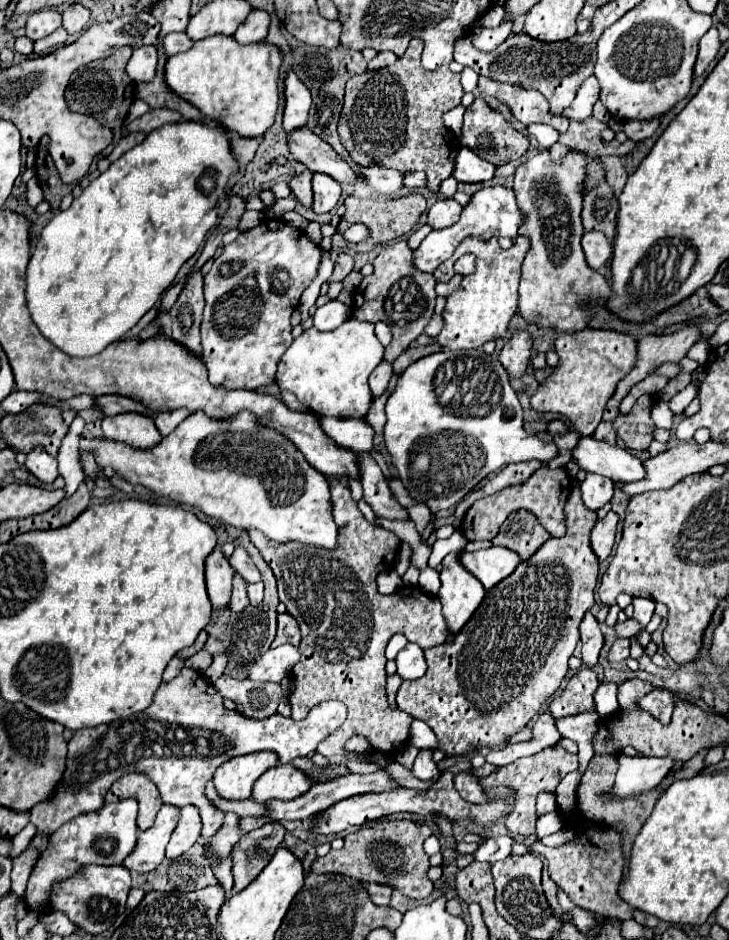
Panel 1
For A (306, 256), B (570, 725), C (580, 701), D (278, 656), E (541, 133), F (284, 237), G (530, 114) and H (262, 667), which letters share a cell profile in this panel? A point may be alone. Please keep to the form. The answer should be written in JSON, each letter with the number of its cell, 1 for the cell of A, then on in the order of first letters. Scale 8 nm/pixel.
{"A":1,"B":2,"C":3,"D":4,"E":5,"F":1,"G":6,"H":4}

